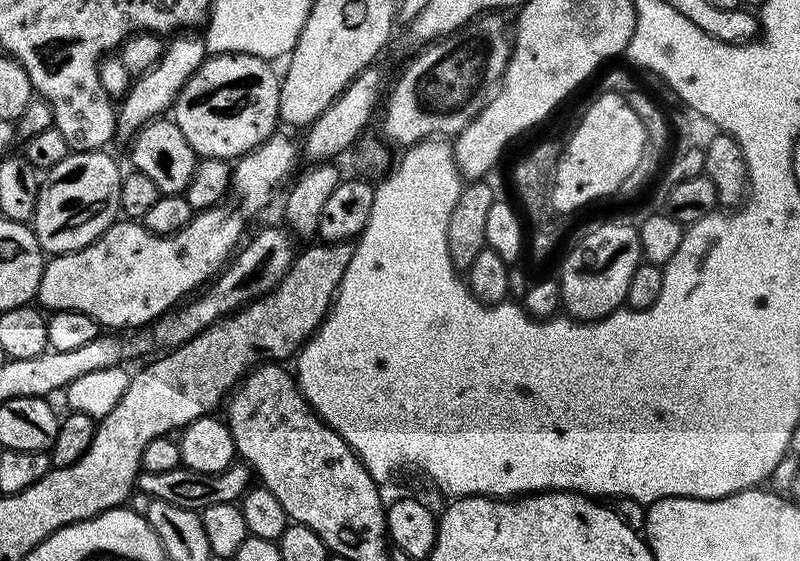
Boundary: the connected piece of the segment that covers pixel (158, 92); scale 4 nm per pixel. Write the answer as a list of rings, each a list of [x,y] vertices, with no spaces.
[[[176,34],[167,41],[164,53],[161,54],[158,63],[146,74],[135,77],[127,95],[119,103],[115,113],[116,122],[115,139],[131,141],[152,120],[159,120],[164,112],[173,107],[186,82],[204,65],[206,59],[205,44],[203,39],[196,34]]]

